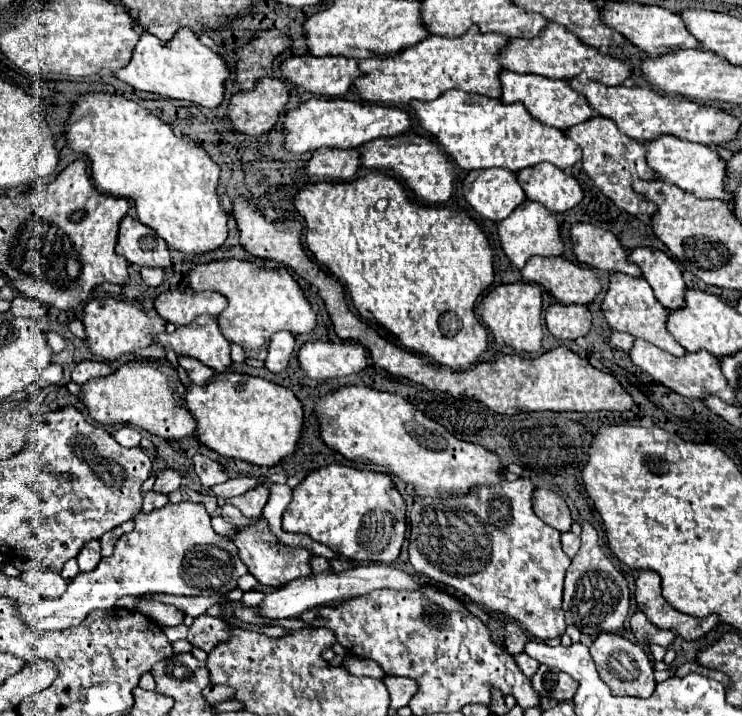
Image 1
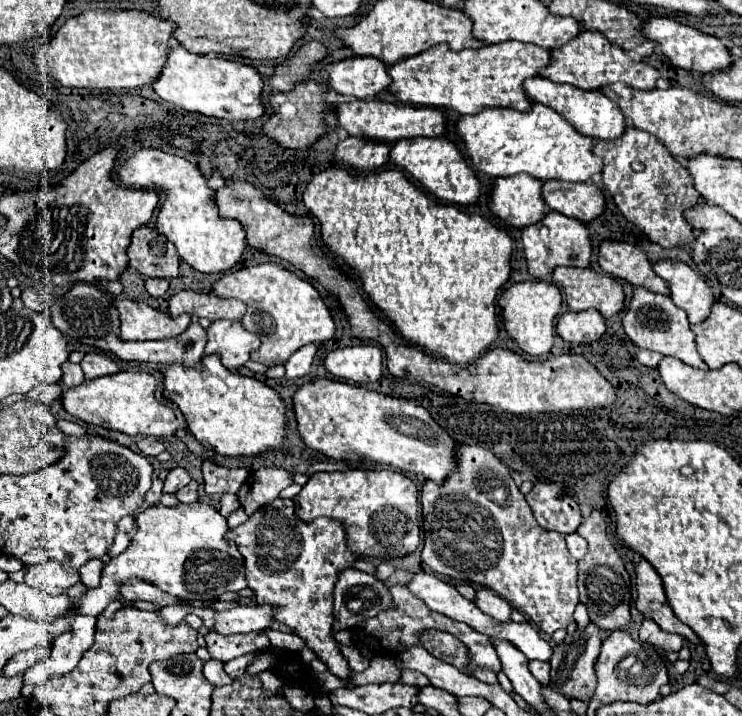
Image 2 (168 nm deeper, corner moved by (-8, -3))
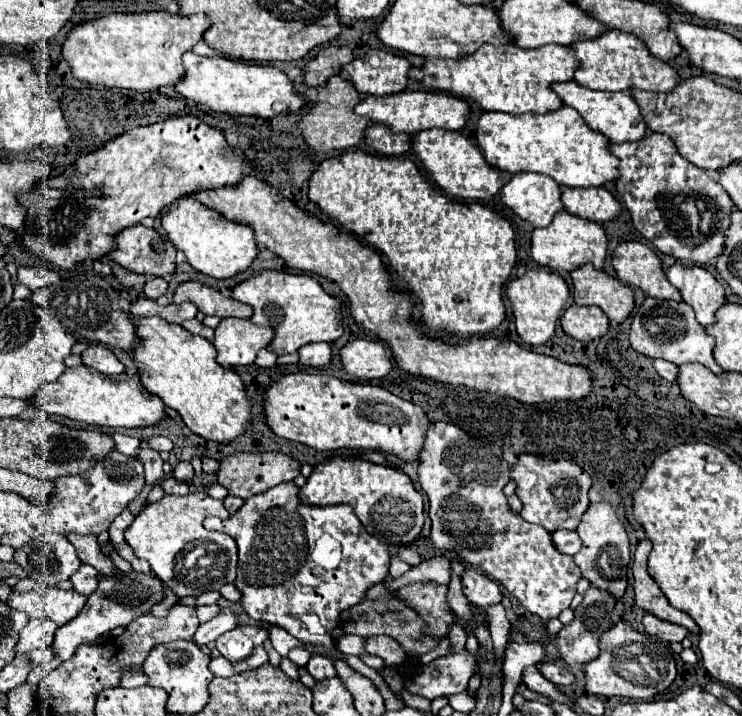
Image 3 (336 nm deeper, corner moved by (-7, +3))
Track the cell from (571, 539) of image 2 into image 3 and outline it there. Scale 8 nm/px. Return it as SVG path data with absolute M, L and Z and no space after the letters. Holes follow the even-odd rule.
M559 529L559 531L551 533L551 539L553 539L553 545L557 547L557 551L561 551L565 555L571 555L571 557L581 549L581 539L575 531Z

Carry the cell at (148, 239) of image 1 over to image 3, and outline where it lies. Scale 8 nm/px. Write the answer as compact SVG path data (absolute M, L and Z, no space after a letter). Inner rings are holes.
M133 225L115 235L115 247L107 253L109 259L121 267L153 277L167 277L175 273L177 249L165 233Z

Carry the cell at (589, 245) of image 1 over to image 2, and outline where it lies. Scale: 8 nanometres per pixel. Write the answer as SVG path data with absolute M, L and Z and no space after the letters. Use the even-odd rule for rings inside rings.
M602 241L598 245L598 265L602 271L628 281L630 285L646 287L654 293L668 295L668 285L652 271L646 255L626 241Z

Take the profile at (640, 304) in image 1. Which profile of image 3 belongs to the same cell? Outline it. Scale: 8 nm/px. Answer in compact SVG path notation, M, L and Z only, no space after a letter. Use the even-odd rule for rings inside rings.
M647 297L643 305L633 315L631 333L629 333L631 347L651 359L665 359L675 365L683 363L701 363L709 367L713 373L723 373L723 369L713 359L713 347L715 339L705 333L705 329L697 323L693 309L687 303L677 301L659 301L653 297Z

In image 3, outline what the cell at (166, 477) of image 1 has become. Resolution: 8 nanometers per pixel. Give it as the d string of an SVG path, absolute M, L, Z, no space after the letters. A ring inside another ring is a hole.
M179 463L177 467L175 467L175 471L173 471L173 477L177 477L179 481L191 481L193 479L193 467L191 467L191 463Z

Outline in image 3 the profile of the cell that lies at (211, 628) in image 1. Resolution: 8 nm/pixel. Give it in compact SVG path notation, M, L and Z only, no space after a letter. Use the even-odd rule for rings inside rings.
M235 627L229 633L223 633L217 641L215 647L219 653L229 659L229 661L241 661L247 659L255 647L259 647L265 639L269 637L265 627Z

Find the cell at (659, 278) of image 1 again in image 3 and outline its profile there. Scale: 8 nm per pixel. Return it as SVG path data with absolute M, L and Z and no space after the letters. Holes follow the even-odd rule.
M675 263L667 269L667 279L681 291L683 301L693 307L703 327L717 321L715 311L725 305L725 289L707 269Z

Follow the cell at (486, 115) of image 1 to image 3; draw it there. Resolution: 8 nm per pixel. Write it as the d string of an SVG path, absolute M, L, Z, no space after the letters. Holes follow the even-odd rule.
M561 107L557 111L545 115L507 115L507 113L483 113L477 123L477 143L483 151L489 165L507 171L507 173L521 173L521 171L535 171L553 177L559 185L565 187L603 187L609 181L619 177L617 165L619 159L609 151L609 139L587 127L583 117L571 109Z

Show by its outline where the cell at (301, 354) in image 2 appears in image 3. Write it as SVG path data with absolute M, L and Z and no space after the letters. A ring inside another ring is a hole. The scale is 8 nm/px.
M321 343L321 345L305 345L305 349L299 351L301 355L301 365L305 367L323 367L333 359L333 351L329 343Z

